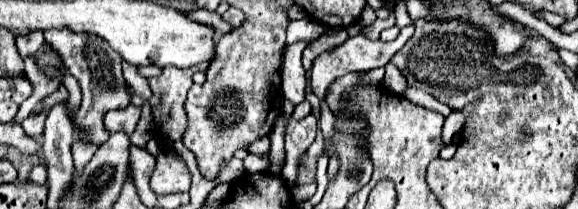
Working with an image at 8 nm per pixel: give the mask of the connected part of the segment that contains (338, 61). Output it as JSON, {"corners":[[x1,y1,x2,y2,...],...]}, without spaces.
{"corners":[[408,25,400,31,400,35,390,41,390,43,384,43,384,41,370,41,366,39,364,35,356,35,356,37,350,37,346,39,340,47,332,49,332,51,324,51,320,53,316,59,314,59,314,65,312,65,312,71,310,71,310,85,312,85,312,91,314,95,324,101,326,99,326,93,328,93,328,87,332,81,336,81,338,77,350,73,350,71,370,71,370,69,376,69,376,67,384,67,392,55,396,51,400,51,404,47,404,43,412,37,414,33,414,25]]}

